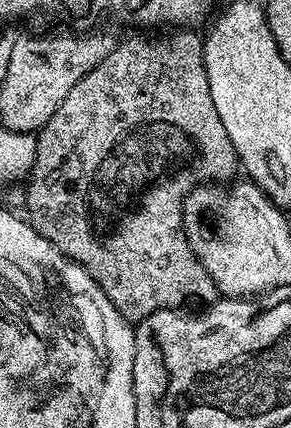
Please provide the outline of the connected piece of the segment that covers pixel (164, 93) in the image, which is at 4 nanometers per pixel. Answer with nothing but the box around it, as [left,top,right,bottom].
[26,27,238,321]

